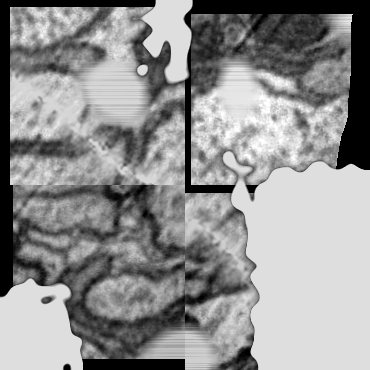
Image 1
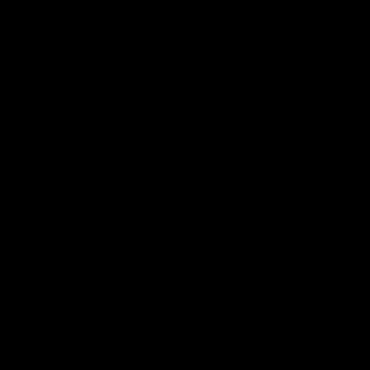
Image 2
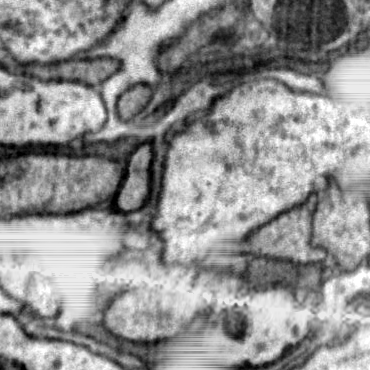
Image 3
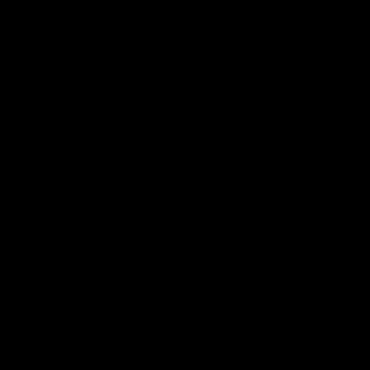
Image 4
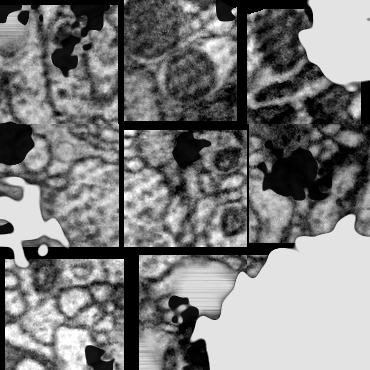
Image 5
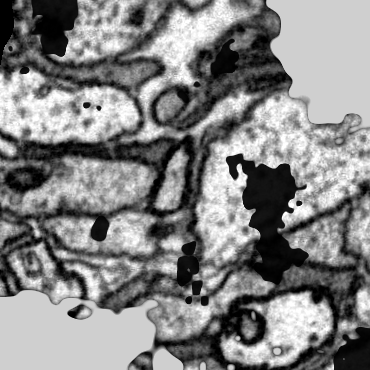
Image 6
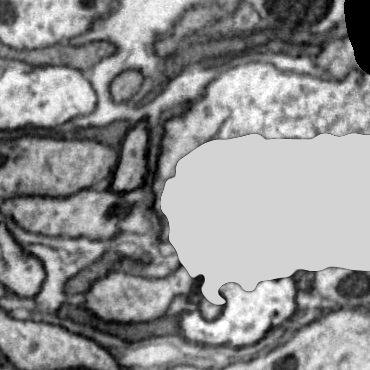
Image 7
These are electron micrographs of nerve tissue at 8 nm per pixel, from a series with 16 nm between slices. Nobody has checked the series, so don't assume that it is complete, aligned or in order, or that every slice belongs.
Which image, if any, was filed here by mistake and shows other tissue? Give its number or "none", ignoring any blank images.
5

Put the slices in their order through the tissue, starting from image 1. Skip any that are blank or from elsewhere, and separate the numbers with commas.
1, 3, 6, 7

